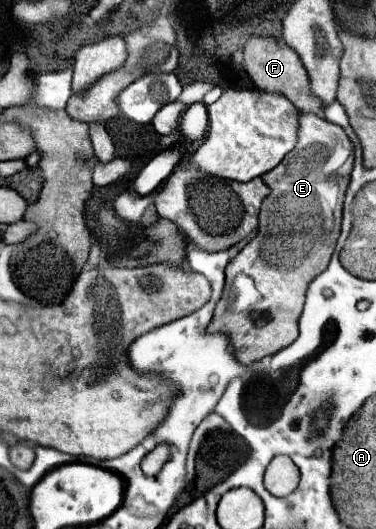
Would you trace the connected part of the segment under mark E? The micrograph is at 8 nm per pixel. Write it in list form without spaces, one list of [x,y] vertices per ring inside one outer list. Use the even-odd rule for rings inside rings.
[[[303,113],[299,117],[299,141],[295,149],[287,153],[287,157],[275,169],[263,175],[263,181],[269,185],[271,195],[261,205],[257,237],[249,241],[245,249],[239,251],[239,255],[227,265],[227,285],[223,291],[223,301],[217,307],[217,313],[221,313],[209,327],[211,331],[229,335],[233,355],[239,363],[251,365],[255,361],[261,361],[265,355],[275,355],[297,339],[297,321],[303,311],[309,281],[327,269],[341,233],[341,225],[333,223],[339,223],[337,209],[343,207],[351,169],[353,143],[347,133],[327,119]],[[303,149],[305,157],[309,157],[305,159],[305,165]],[[241,271],[255,279],[255,287],[263,295],[263,301],[259,309],[255,307],[245,313],[233,313],[233,281]]]

